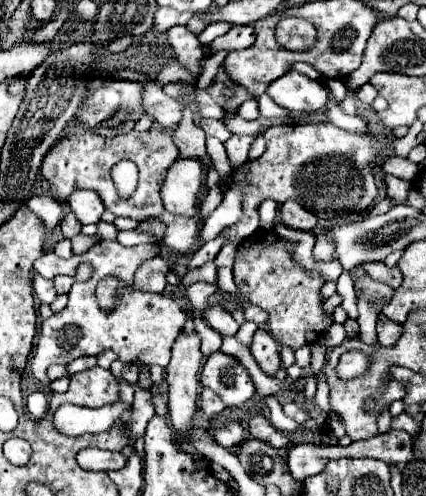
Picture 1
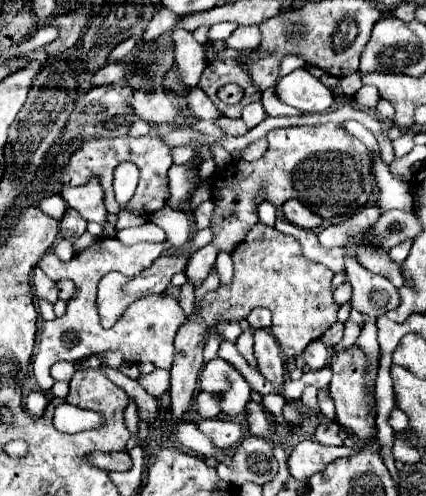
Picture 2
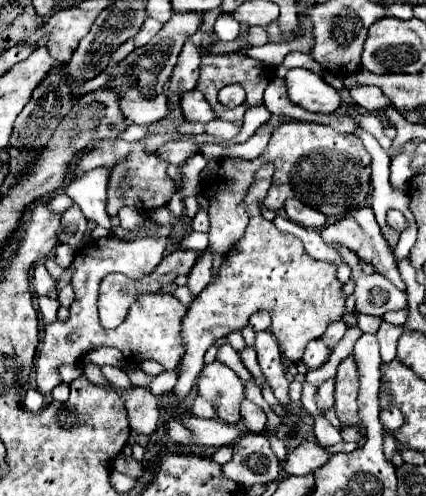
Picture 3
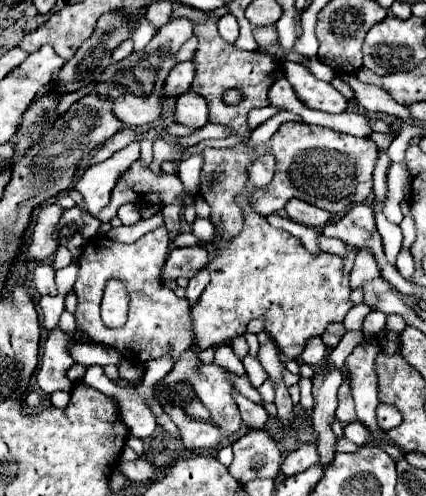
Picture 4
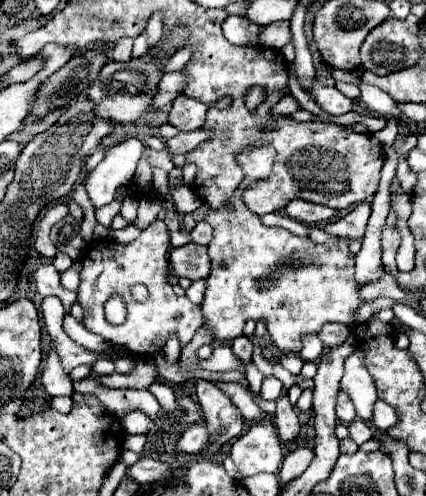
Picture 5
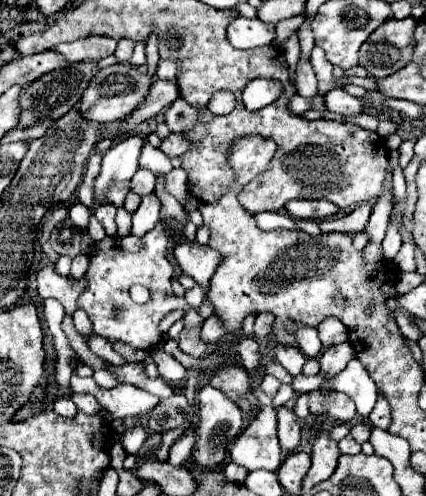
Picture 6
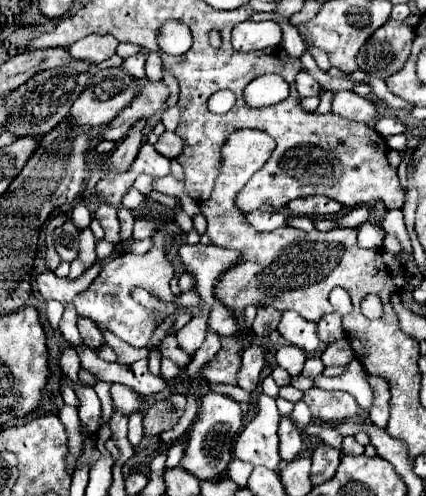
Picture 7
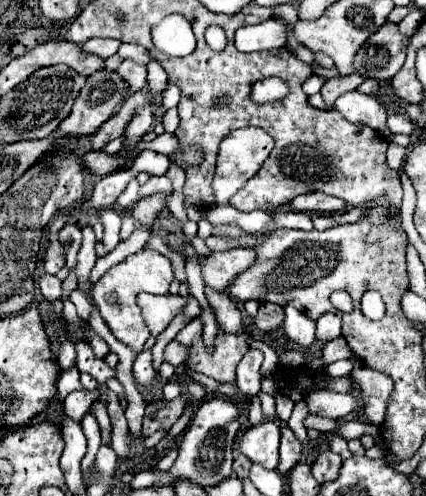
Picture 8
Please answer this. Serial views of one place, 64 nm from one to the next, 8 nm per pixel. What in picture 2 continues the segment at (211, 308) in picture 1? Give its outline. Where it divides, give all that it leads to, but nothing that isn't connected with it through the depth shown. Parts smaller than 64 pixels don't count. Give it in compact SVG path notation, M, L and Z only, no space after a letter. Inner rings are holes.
M220 320L220 322L216 324L216 332L218 332L222 338L226 338L226 340L236 342L236 338L238 338L238 336L240 336L240 332L242 332L242 328L238 326L238 322Z

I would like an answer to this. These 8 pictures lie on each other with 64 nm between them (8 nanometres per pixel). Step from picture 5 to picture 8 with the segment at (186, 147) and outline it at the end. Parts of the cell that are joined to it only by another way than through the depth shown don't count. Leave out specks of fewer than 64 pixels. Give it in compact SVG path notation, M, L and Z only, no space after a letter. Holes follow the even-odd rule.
M164 132L162 136L156 136L156 140L152 140L152 142L140 142L140 144L136 146L136 150L134 150L134 156L136 156L136 152L142 152L144 148L154 150L154 152L160 152L160 154L164 154L164 156L170 156L172 152L178 150L178 146L180 146L178 138L176 138L174 134Z

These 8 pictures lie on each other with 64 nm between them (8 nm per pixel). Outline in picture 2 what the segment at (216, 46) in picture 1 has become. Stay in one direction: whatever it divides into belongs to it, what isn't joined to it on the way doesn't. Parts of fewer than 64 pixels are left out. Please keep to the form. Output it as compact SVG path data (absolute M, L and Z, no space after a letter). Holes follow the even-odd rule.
M238 26L228 40L224 40L226 48L236 48L236 50L252 50L258 48L260 44L260 30L258 26Z

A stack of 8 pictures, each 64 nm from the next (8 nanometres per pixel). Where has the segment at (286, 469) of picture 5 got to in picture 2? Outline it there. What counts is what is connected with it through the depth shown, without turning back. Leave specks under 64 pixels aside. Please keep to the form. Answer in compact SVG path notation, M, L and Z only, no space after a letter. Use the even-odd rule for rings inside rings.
M304 440L292 450L292 454L288 458L288 468L296 480L306 480L316 472L322 472L328 462L358 454L366 446L368 446L368 442L356 442L354 446L344 448L344 446L324 446L324 444L312 442L312 440Z

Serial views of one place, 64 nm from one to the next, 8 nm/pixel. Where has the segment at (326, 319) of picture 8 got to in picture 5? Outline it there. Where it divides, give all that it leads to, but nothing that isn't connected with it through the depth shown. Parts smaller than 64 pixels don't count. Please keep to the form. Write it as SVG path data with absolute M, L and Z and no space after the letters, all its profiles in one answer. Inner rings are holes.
M324 324L324 328L320 330L318 336L326 348L336 348L346 340L348 334L350 334L350 330L346 324Z

